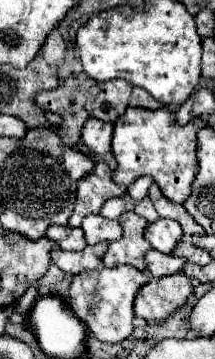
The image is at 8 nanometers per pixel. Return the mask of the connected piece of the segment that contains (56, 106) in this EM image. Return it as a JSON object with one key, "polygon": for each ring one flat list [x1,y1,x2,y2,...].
{"polygon":[[80,72,80,74,72,74,70,78,66,78,54,90,38,92,34,104,38,104,38,108,42,108,46,112,54,112,62,118,62,124,56,126,54,132,60,134,60,138,64,140,64,144,68,148,76,148,80,142,80,128,84,126,84,122,92,116,96,116,98,120,104,120,104,122,114,122,128,108,130,92,132,92,132,84,128,84,126,80,96,82,86,72]]}

